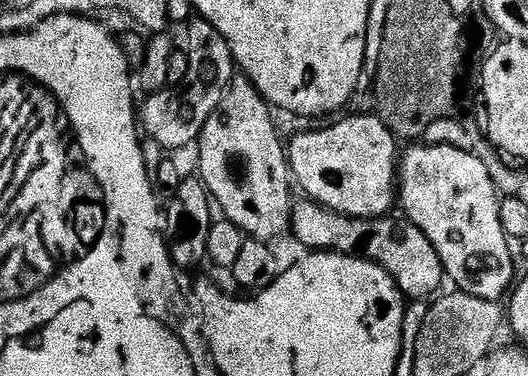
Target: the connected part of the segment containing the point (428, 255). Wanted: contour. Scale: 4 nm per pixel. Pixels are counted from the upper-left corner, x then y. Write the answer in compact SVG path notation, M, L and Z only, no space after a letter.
M297 202L292 208L290 231L291 234L296 234L296 239L302 246L308 247L304 249L357 255L370 263L377 263L409 300L431 300L441 290L439 287L446 283L444 266L434 245L430 245L426 233L422 233L422 229L408 222L407 218L353 219L351 215L339 215L320 203L303 202Z

